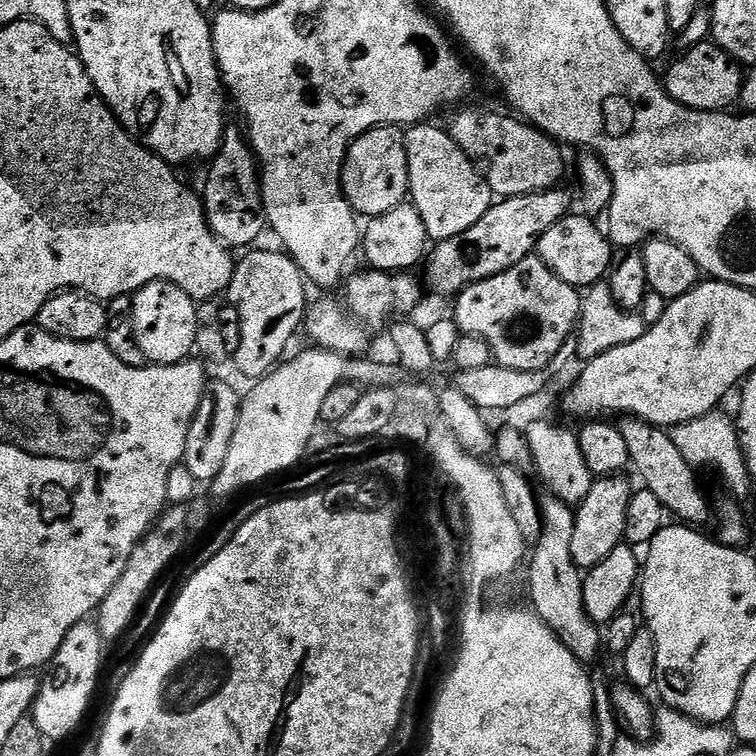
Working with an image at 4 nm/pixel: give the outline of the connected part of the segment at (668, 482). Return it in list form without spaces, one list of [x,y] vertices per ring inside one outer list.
[[[624,418],[618,424],[622,438],[626,438],[626,450],[630,450],[630,464],[640,475],[639,483],[650,490],[650,494],[658,497],[662,502],[665,513],[672,512],[677,521],[688,526],[704,526],[707,520],[714,516],[714,508],[704,497],[704,488],[696,477],[697,469],[682,456],[681,451],[671,442],[671,434],[668,430],[657,428],[654,424],[648,424],[645,420]]]

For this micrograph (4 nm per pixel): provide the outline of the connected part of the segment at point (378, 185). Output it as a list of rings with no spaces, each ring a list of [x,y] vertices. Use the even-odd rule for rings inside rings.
[[[396,126],[371,128],[359,136],[344,159],[344,170],[340,173],[340,187],[353,212],[364,218],[381,216],[394,206],[405,203],[408,195],[408,159],[404,132]]]

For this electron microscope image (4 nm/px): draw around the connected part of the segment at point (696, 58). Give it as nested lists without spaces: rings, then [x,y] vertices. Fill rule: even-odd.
[[[705,42],[702,44],[699,44],[698,46],[694,46],[693,48],[687,49],[683,54],[684,56],[680,56],[677,58],[676,61],[673,62],[672,65],[668,68],[668,73],[663,73],[662,76],[662,83],[664,85],[664,90],[667,92],[668,96],[670,98],[674,98],[681,104],[682,106],[686,106],[687,108],[693,108],[694,110],[698,110],[699,112],[722,112],[728,109],[731,109],[731,104],[734,105],[739,101],[740,99],[740,92],[742,89],[744,89],[744,81],[746,79],[746,72],[741,65],[737,64],[735,60],[733,60],[732,56],[730,54],[726,54],[726,50],[722,50],[717,46],[714,42]]]

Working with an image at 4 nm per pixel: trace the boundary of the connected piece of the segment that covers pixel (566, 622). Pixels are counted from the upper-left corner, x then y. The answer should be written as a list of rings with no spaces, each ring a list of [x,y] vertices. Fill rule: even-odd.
[[[544,494],[544,497],[541,495],[538,500],[538,507],[540,510],[540,536],[535,540],[533,550],[530,552],[530,559],[526,564],[526,572],[528,568],[528,596],[532,599],[532,604],[530,603],[531,611],[535,612],[536,615],[542,618],[542,622],[546,622],[546,626],[550,626],[550,630],[554,633],[556,637],[560,641],[566,645],[570,651],[576,655],[578,659],[582,662],[589,662],[588,660],[592,660],[596,655],[599,654],[600,648],[602,652],[602,632],[601,629],[595,624],[591,618],[586,614],[586,602],[584,601],[584,576],[582,575],[582,570],[579,566],[574,562],[574,554],[570,554],[570,542],[574,539],[574,522],[576,521],[576,513],[574,511],[573,505],[568,504],[565,500],[560,500],[557,496],[551,494]]]

